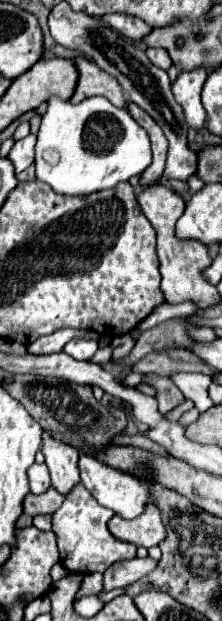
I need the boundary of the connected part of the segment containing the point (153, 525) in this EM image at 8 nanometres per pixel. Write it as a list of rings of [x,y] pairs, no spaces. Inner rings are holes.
[[[152,504],[144,508],[144,512],[136,520],[120,520],[120,516],[114,514],[112,520],[108,522],[108,530],[112,532],[114,538],[144,548],[160,544],[166,536],[164,524],[160,520],[160,512]]]

